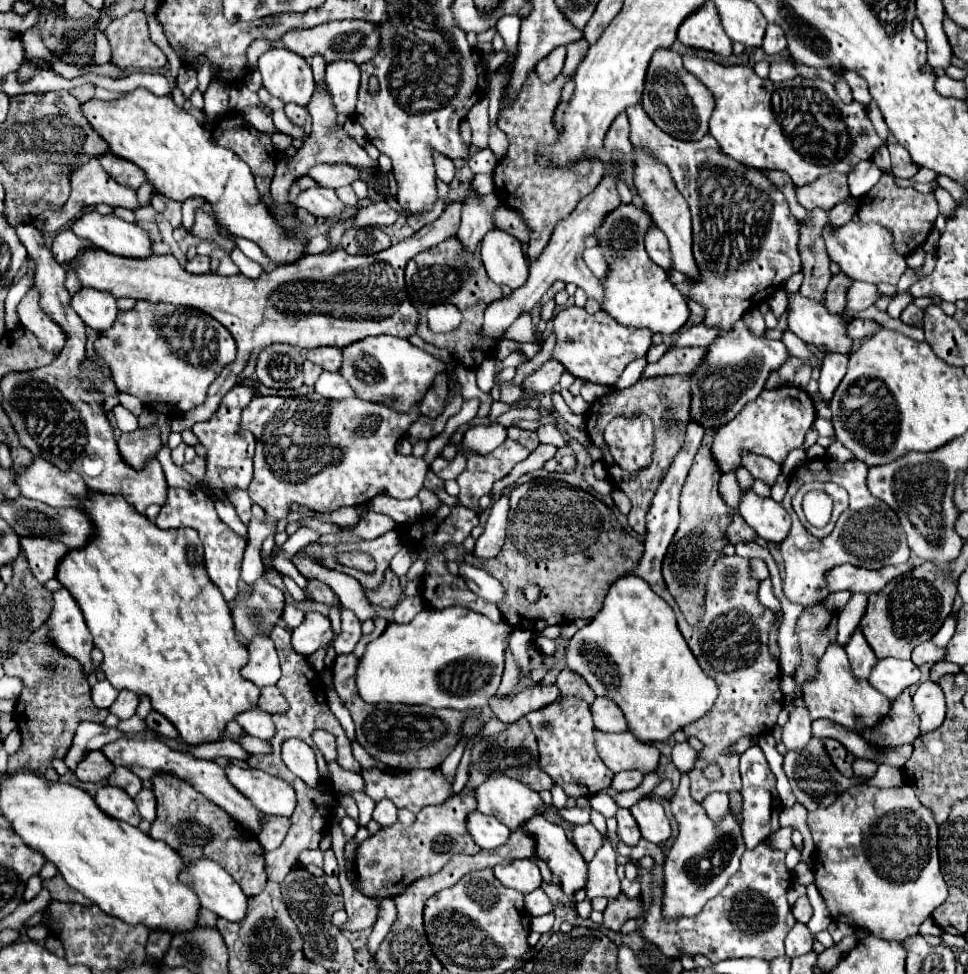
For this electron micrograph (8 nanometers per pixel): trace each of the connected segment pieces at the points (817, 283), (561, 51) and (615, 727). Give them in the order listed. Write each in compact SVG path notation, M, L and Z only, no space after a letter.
M820 208L808 210L808 218L800 222L800 240L798 240L798 252L802 258L802 274L804 282L800 286L800 292L808 298L822 300L822 294L830 282L830 260L824 248L822 240L822 228L828 222L828 214Z
M558 46L556 50L552 50L546 58L542 58L536 64L536 74L542 82L552 82L552 78L560 76L562 66L564 66L564 58L566 58L566 46Z
M596 698L594 704L590 706L592 716L594 716L594 726L602 732L626 732L626 718L622 710L606 698Z

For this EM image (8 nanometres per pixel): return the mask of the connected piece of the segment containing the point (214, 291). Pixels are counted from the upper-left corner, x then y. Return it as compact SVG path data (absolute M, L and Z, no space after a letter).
M462 202L448 204L440 218L422 226L418 232L414 232L414 236L390 246L384 252L370 256L350 256L342 248L336 248L316 256L302 256L298 262L284 264L274 272L262 272L258 278L246 278L242 274L230 278L218 274L196 276L180 268L174 254L120 258L98 248L84 248L72 262L66 264L66 268L76 270L82 286L110 292L116 298L128 296L136 300L192 306L214 316L230 330L238 346L238 358L222 368L218 378L212 382L202 406L178 414L172 420L172 432L182 432L196 422L208 420L216 412L220 398L236 386L238 374L254 350L264 350L276 342L286 342L302 350L316 346L344 348L366 336L390 334L408 338L414 334L418 312L406 294L404 268L418 252L424 252L456 236L460 226L460 210Z

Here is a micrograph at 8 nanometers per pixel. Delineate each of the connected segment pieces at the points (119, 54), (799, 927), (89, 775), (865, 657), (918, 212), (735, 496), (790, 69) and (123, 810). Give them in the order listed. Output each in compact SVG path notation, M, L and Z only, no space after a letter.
M142 10L112 20L104 32L112 48L112 62L120 68L156 70L168 62L166 54L150 40L148 20Z
M796 922L786 936L786 956L796 958L812 952L812 942L814 942L814 934L808 930L808 926Z
M98 750L88 752L82 762L78 762L74 774L84 780L84 782L100 782L104 778L108 778L114 770L114 764L108 762L108 758L104 758L104 754Z
M856 628L856 632L850 636L850 640L846 644L846 654L852 664L852 672L856 676L868 678L870 668L876 664L878 658L876 658L876 654L872 654L872 648L868 646L868 642L864 638L862 628Z
M882 174L878 184L860 198L858 206L858 218L862 222L876 222L882 224L886 230L892 232L894 236L894 246L898 254L912 254L912 250L920 248L934 228L934 220L938 216L938 204L934 194L920 194L914 188L900 188L894 184L892 174Z
M730 470L728 474L722 476L720 494L722 494L722 498L726 498L728 504L738 508L738 500L742 496L742 492L740 492L740 486L738 486L738 480L736 480L736 470Z
M770 62L770 80L772 82L782 82L788 80L792 76L796 76L796 68L790 62Z
M104 784L98 794L94 796L96 804L112 818L116 820L124 820L132 826L138 826L140 822L140 812L136 810L136 804L132 798L128 798L128 794L124 794L124 790L120 790L118 786L112 784Z

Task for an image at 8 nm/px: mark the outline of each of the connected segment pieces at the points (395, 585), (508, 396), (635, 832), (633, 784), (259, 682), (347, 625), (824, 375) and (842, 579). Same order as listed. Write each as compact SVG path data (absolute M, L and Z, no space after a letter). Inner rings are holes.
M386 570L384 582L376 590L364 590L364 592L366 592L366 598L370 600L370 604L380 606L380 608L392 608L398 604L402 588L400 588L396 574L392 574L392 570Z
M496 360L495 363L495 385L500 387L500 402L504 404L514 404L522 394L520 394L520 386L516 385L510 381L500 380L498 374L502 370L502 365L500 360Z
M620 808L616 812L616 820L618 820L618 838L628 846L636 846L642 836L640 836L640 828L638 828L634 816L630 814L630 810Z
M626 770L626 772L620 772L614 776L612 780L612 788L616 788L618 792L624 792L624 790L634 790L640 786L640 782L644 780L644 774L640 774L638 770Z
M260 632L252 642L248 642L248 664L240 670L244 678L254 682L256 686L272 686L280 680L280 660L274 648L274 642L268 634Z
M349 609L341 611L341 634L340 638L334 644L336 654L350 654L356 646L356 642L360 640L362 630L360 630L360 620L356 618L356 614Z
M828 354L824 358L822 364L822 372L820 372L820 394L824 400L832 400L832 394L836 390L836 386L840 384L840 380L846 374L846 366L848 366L848 354Z
M852 564L844 566L834 566L828 570L828 590L830 592L842 592L848 590L852 594L856 592L880 592L892 578L912 570L910 564L900 564L900 566L884 566L880 570L864 570L856 568Z

